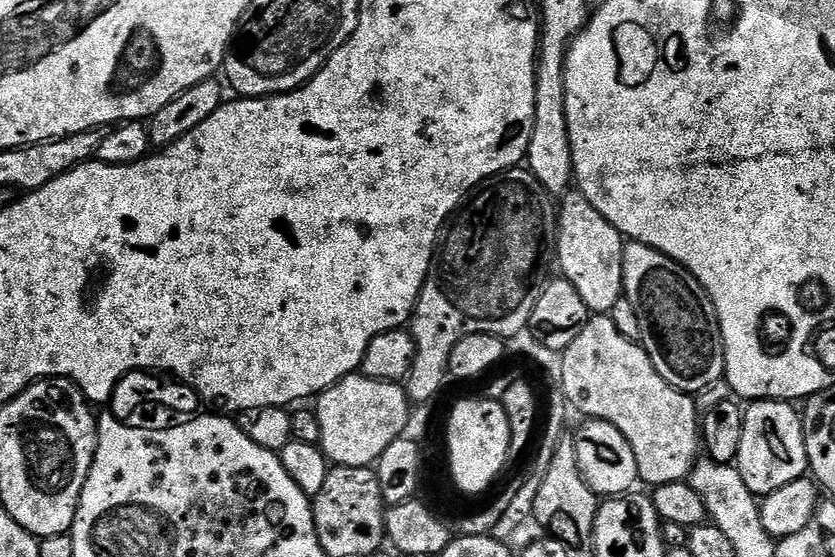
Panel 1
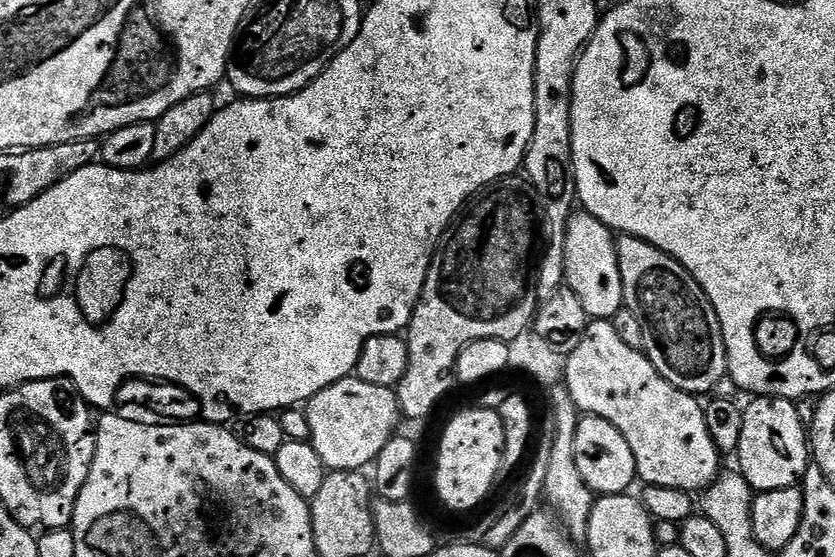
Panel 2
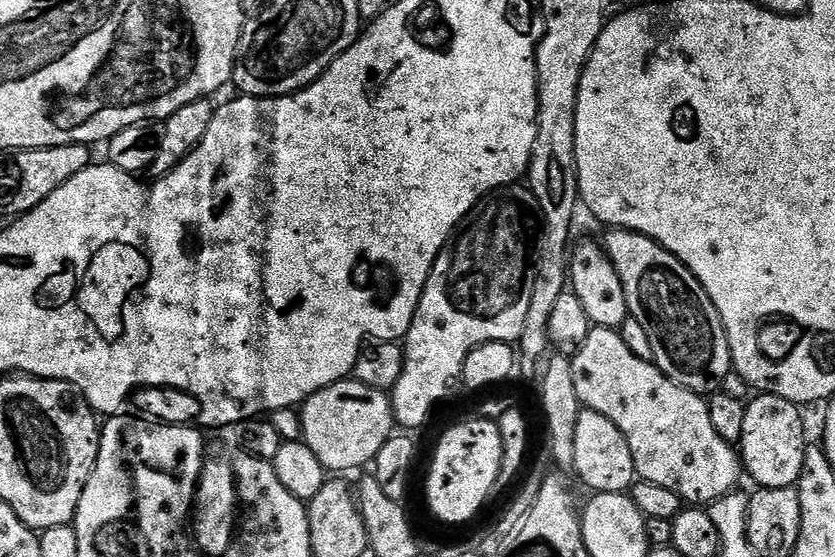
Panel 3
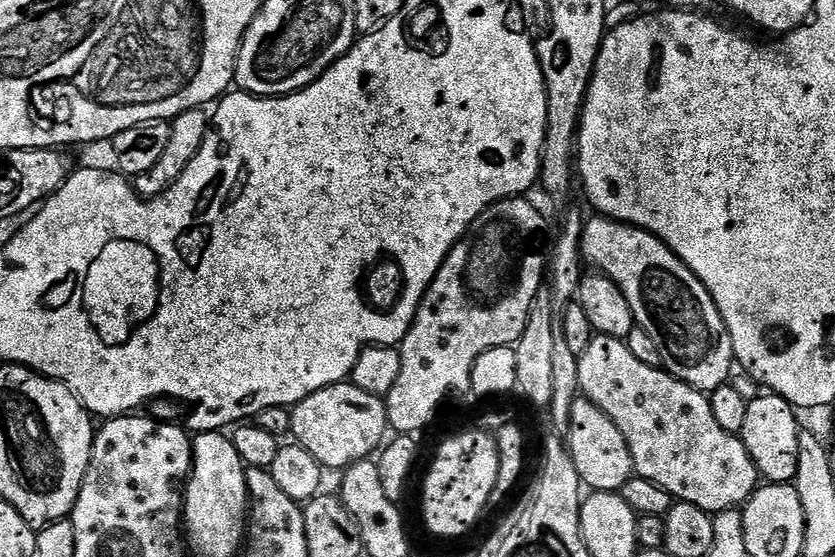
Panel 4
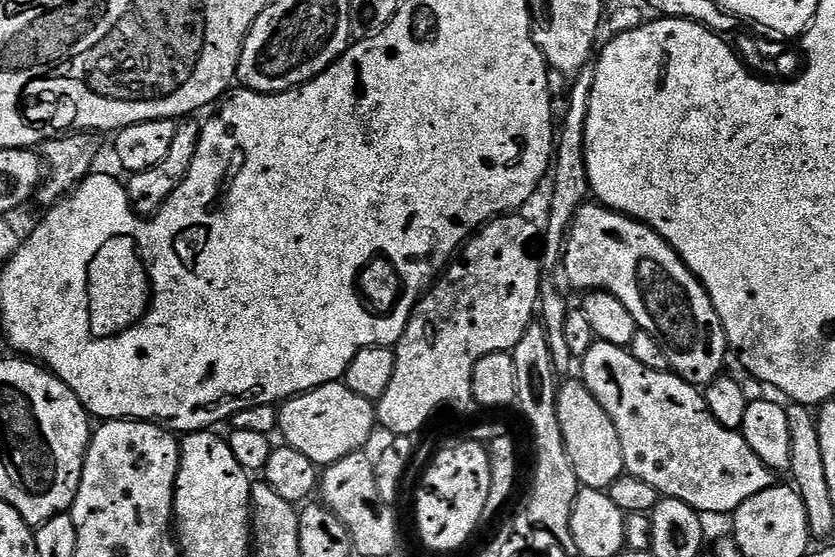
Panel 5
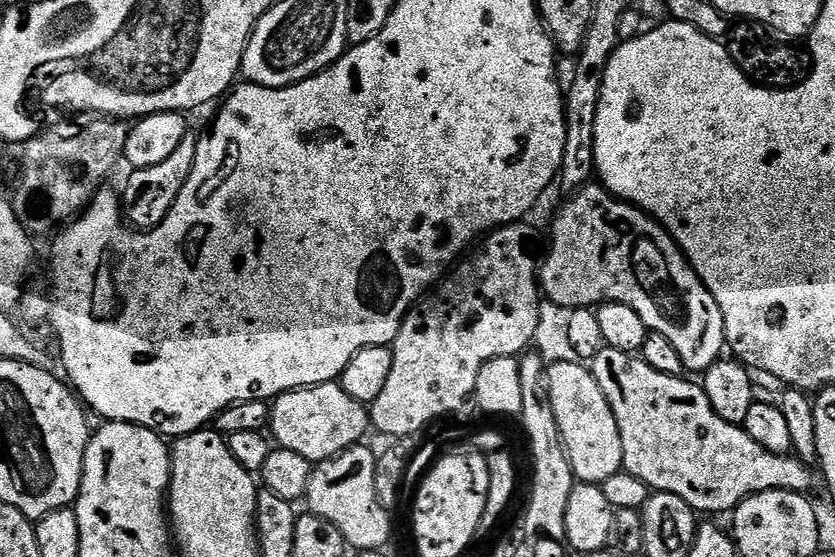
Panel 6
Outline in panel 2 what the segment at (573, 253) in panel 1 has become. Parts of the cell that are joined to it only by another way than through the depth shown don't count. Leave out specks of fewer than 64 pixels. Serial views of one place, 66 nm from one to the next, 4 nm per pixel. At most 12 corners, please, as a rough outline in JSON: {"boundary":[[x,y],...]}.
{"boundary":[[573,211],[566,287],[592,320],[624,307],[617,237]]}

